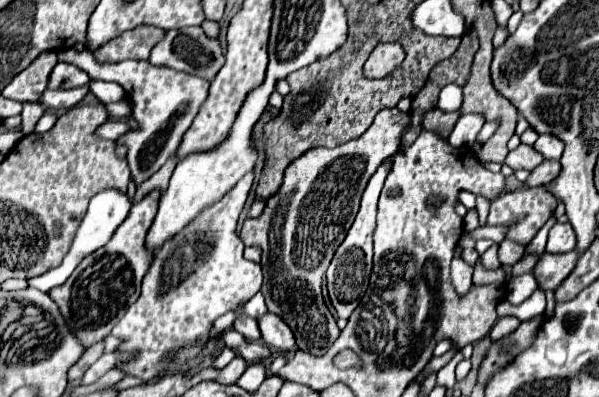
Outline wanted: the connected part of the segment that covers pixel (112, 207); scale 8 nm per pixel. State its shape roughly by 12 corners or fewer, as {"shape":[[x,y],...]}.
{"shape":[[115,187],[91,199],[63,263],[29,285],[63,285],[85,255],[103,247],[129,215],[131,199]]}

